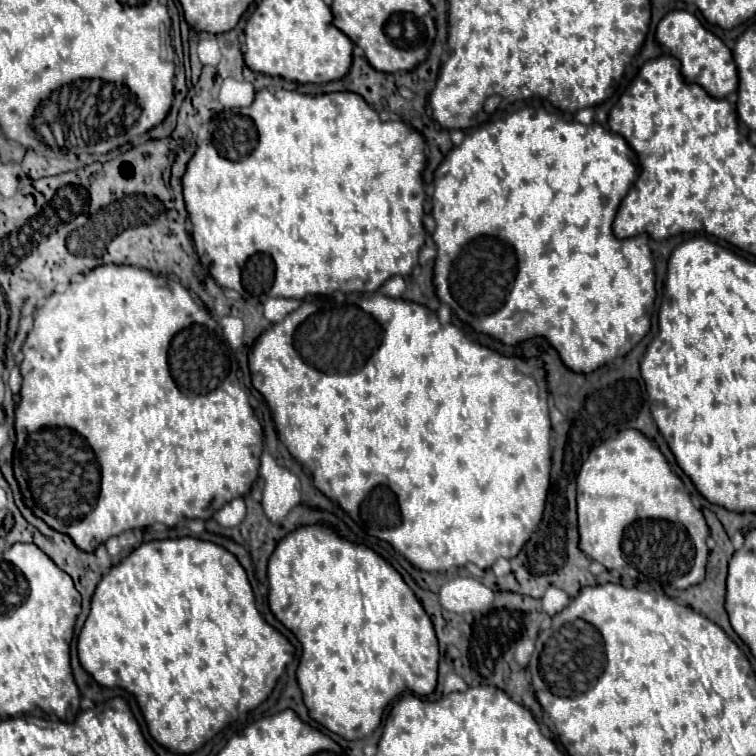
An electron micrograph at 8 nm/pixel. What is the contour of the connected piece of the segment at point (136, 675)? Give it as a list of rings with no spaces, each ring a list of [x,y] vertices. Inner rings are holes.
[[[186,536],[186,538],[178,538],[178,540],[146,542],[140,548],[136,548],[134,552],[130,552],[120,564],[112,566],[108,570],[108,574],[102,576],[102,580],[96,586],[96,592],[92,596],[90,614],[88,614],[84,628],[78,636],[78,658],[80,658],[82,668],[100,686],[122,688],[136,698],[136,702],[138,702],[138,706],[144,714],[144,720],[148,724],[148,732],[152,734],[152,738],[160,746],[164,746],[166,750],[170,750],[174,754],[192,754],[200,746],[204,746],[208,740],[212,740],[222,728],[236,722],[240,714],[254,710],[256,706],[260,706],[270,696],[270,692],[274,690],[274,684],[280,678],[280,674],[284,672],[286,664],[294,658],[294,646],[282,634],[278,634],[272,626],[268,626],[264,622],[264,618],[260,616],[260,612],[256,610],[256,602],[254,602],[250,582],[246,578],[244,568],[238,564],[238,560],[218,544]]]

